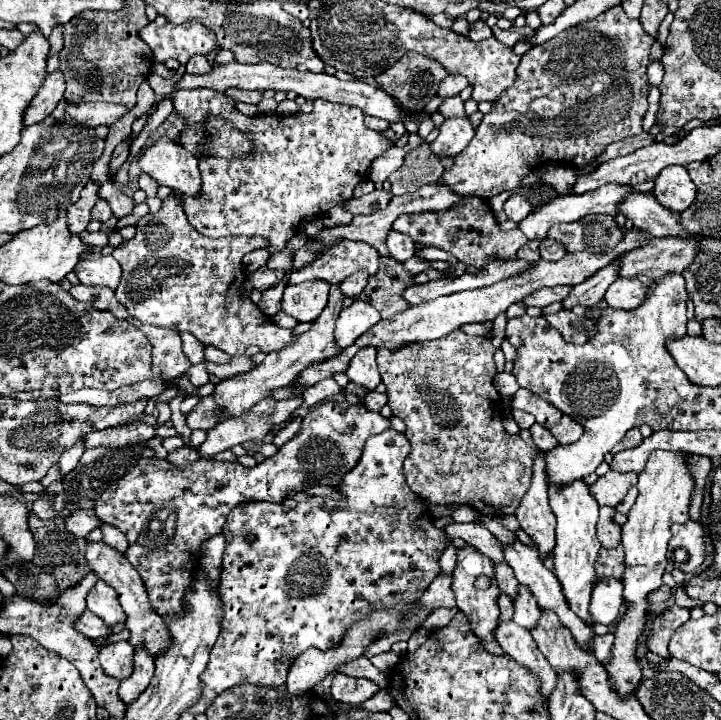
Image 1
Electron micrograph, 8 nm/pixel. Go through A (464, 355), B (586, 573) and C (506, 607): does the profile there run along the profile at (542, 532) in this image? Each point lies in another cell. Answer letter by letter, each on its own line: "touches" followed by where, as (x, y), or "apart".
A: touches (530, 482)
B: touches (553, 514)
C: apart

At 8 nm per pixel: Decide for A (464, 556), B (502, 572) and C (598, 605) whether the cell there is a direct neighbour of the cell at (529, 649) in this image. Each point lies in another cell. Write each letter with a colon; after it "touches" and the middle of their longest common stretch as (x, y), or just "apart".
A: touches (497, 640)
B: apart
C: apart

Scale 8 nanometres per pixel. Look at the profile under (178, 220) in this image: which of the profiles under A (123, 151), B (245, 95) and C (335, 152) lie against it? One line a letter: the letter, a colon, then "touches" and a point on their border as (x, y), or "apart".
A: apart
B: apart
C: touches (212, 236)

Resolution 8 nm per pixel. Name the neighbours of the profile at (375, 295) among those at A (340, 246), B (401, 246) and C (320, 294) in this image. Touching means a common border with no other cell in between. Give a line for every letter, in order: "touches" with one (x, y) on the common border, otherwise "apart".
A: touches (378, 267)
B: touches (395, 259)
C: apart

